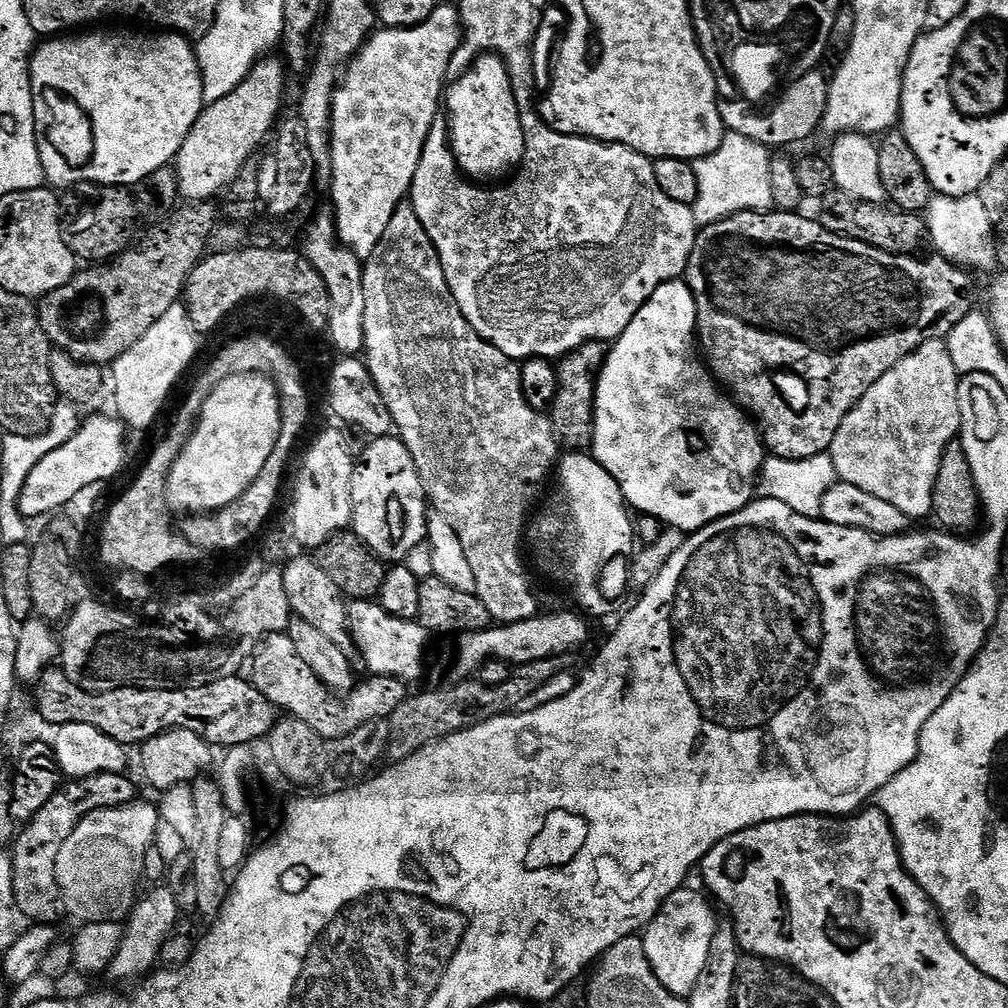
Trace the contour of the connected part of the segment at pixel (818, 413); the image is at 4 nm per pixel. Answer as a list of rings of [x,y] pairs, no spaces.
[[[781,210],[740,212],[701,227],[696,233],[694,250],[688,259],[686,273],[686,283],[694,294],[696,303],[698,344],[707,367],[713,377],[727,389],[731,399],[745,413],[750,414],[758,425],[765,449],[773,457],[788,460],[809,459],[811,456],[827,453],[832,447],[832,440],[840,423],[849,410],[865,396],[870,386],[876,384],[882,374],[888,373],[903,356],[908,356],[926,342],[947,338],[954,326],[974,309],[972,295],[976,292],[976,284],[972,281],[973,273],[967,267],[957,267],[939,254],[931,254],[925,260],[919,260],[921,257],[916,254],[883,252],[866,242],[834,234],[823,228],[811,215],[802,215],[799,211]]]

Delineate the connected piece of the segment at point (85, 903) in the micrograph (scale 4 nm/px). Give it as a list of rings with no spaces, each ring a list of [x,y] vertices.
[[[133,802],[117,808],[92,810],[66,838],[56,859],[56,877],[60,887],[60,899],[64,902],[67,915],[77,916],[84,924],[127,921],[137,899],[136,887],[142,884],[143,863],[147,851],[157,843],[156,831],[162,828],[161,817],[155,803]]]

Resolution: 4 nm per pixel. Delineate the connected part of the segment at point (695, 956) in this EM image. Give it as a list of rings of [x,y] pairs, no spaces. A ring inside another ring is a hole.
[[[691,887],[679,888],[670,898],[666,898],[656,912],[656,917],[642,932],[646,958],[652,972],[670,990],[670,994],[688,998],[694,984],[706,969],[710,953],[710,942],[718,927],[716,912],[708,905],[709,897],[703,891],[691,892]],[[708,899],[708,900],[707,900]]]

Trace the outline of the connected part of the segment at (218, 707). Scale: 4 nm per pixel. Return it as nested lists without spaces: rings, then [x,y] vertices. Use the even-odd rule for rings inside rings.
[[[52,666],[39,673],[34,685],[35,711],[46,721],[62,724],[85,724],[102,730],[118,743],[143,746],[155,736],[172,729],[193,731],[208,745],[221,744],[224,750],[236,745],[251,745],[252,740],[263,741],[278,719],[278,710],[271,702],[239,675],[222,678],[197,688],[178,690],[142,690],[123,688],[109,692],[84,692],[59,667]]]

